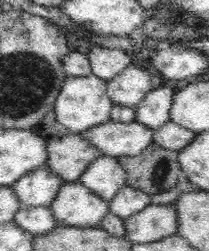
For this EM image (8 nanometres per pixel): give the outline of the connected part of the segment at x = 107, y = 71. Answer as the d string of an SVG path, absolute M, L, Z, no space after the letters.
M92 46L86 54L92 66L92 74L106 81L122 73L131 62L130 53L123 49Z

